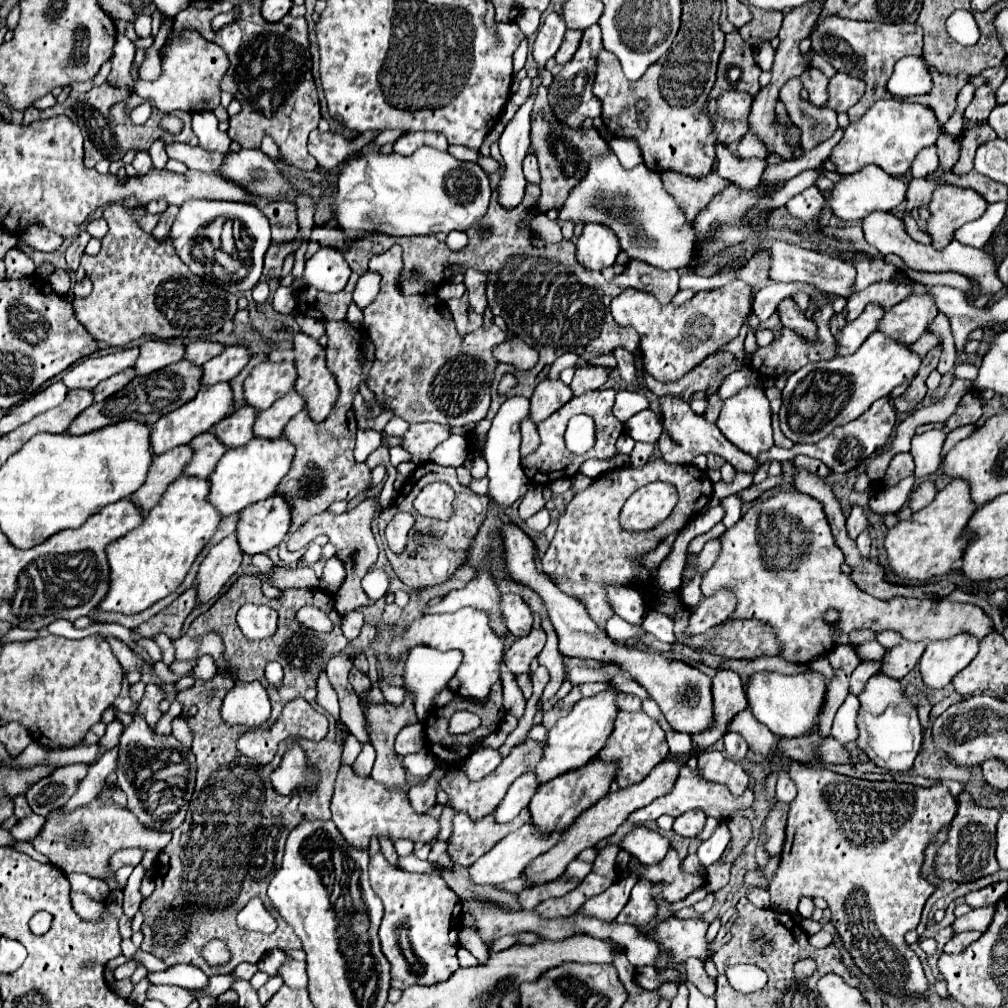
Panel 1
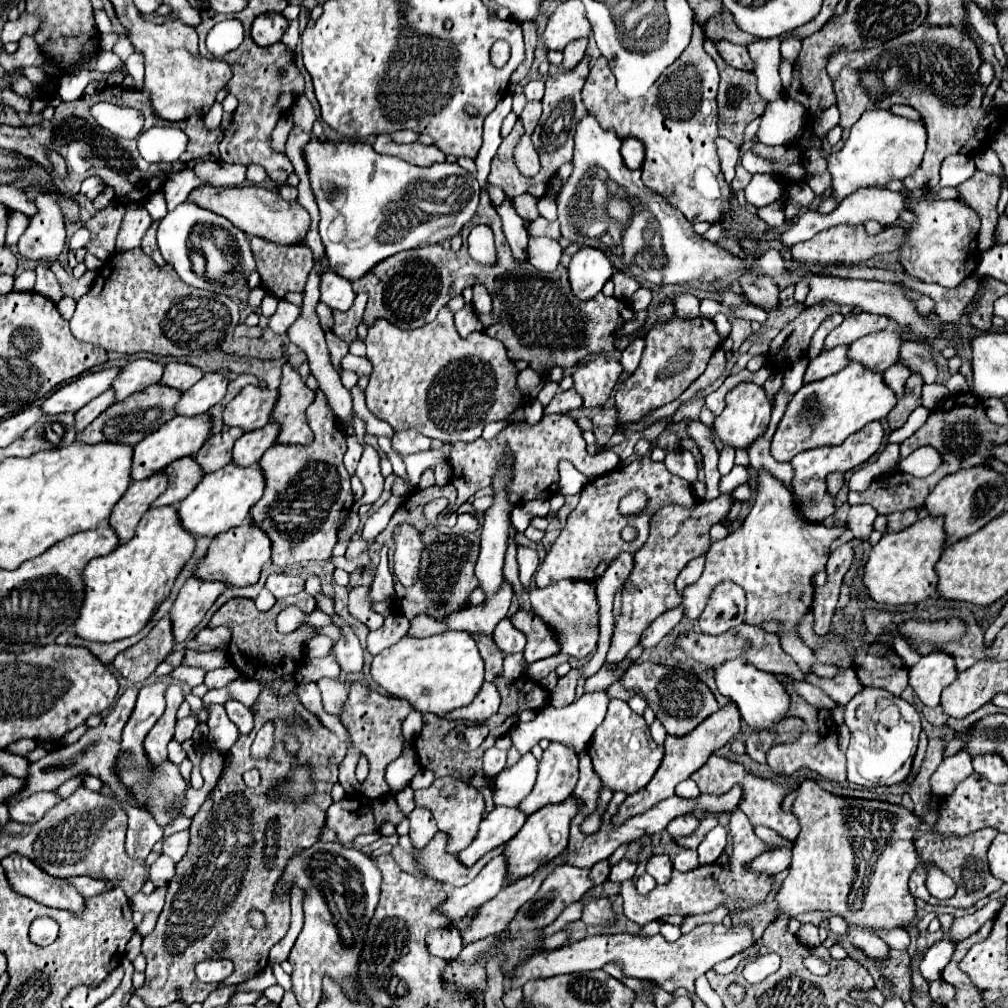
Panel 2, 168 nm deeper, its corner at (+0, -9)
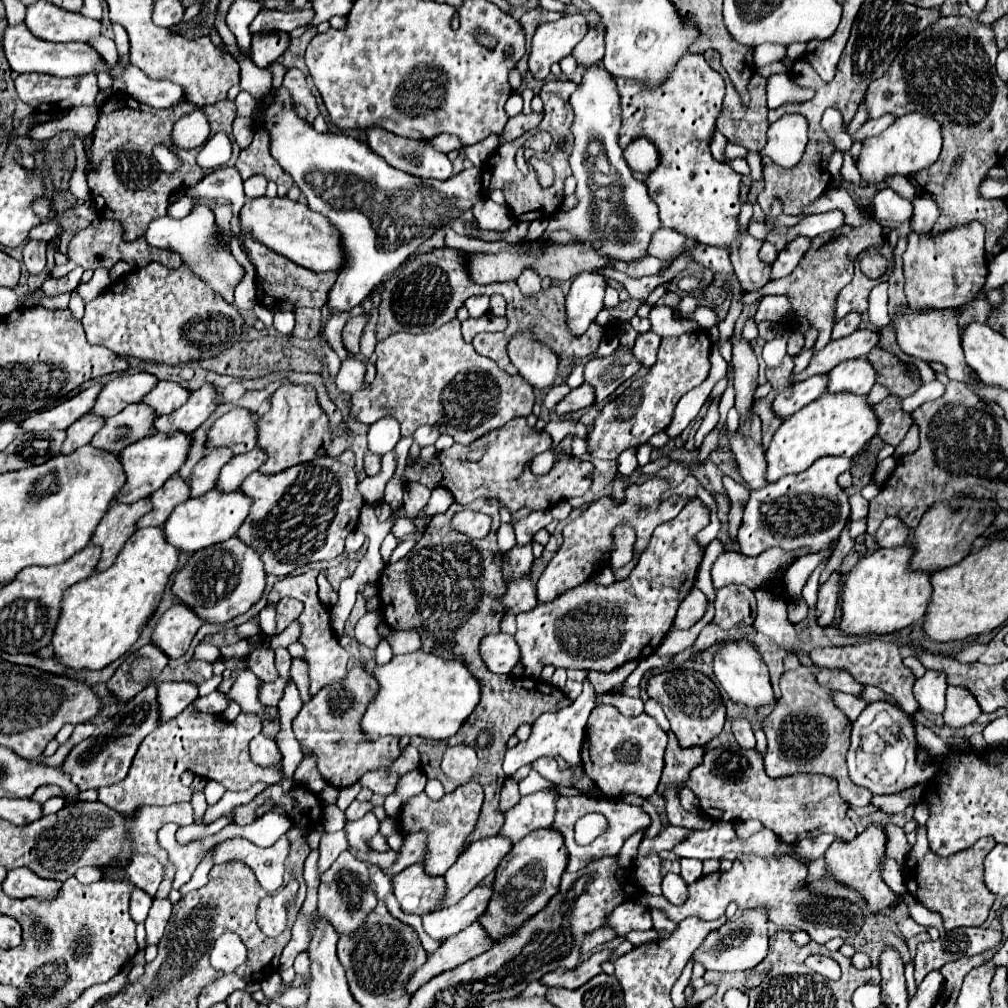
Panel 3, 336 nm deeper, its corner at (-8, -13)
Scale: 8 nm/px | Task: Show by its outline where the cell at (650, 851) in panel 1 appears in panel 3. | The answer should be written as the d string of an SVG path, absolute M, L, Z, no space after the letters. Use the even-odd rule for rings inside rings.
M668 873L662 879L662 891L664 891L662 895L668 897L668 901L672 901L676 905L682 905L688 899L688 887L686 887L684 879L674 873Z

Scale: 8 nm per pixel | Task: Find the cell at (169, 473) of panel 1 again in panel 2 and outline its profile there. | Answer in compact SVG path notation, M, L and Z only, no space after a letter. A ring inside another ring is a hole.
M158 471L142 481L132 481L126 495L112 509L108 521L116 529L120 543L126 543L134 535L142 515L150 509L152 501L156 501L156 497L164 493L166 485L168 485L168 475L164 471Z

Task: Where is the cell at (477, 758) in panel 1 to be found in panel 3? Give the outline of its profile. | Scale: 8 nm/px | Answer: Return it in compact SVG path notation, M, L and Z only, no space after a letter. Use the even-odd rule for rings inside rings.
M584 683L584 691L580 693L580 697L570 707L560 709L558 715L544 713L538 721L534 721L532 735L526 741L522 741L516 747L512 747L512 749L506 751L506 757L504 757L504 773L510 777L522 765L530 765L530 763L534 763L540 757L550 757L550 759L562 757L568 767L580 765L580 747L582 747L582 741L584 741L584 727L586 727L586 721L588 721L592 709L596 707L594 697L596 697L594 687L590 687L590 683Z

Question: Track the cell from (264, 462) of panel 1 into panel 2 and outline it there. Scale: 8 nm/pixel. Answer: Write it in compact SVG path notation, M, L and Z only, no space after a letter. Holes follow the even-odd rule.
M226 465L216 473L208 473L198 487L180 503L178 515L180 523L194 535L220 535L232 527L238 527L248 521L248 513L256 501L260 501L264 493L264 473L260 467L240 467L240 465Z

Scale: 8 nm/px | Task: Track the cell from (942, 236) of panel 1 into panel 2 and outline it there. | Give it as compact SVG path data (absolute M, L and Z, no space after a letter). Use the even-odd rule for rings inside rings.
M960 199L912 201L908 210L916 213L916 221L912 223L912 231L906 235L900 249L900 261L906 273L942 287L960 285L960 281L976 269L980 259L980 251L976 247L976 235L980 229L978 213Z

